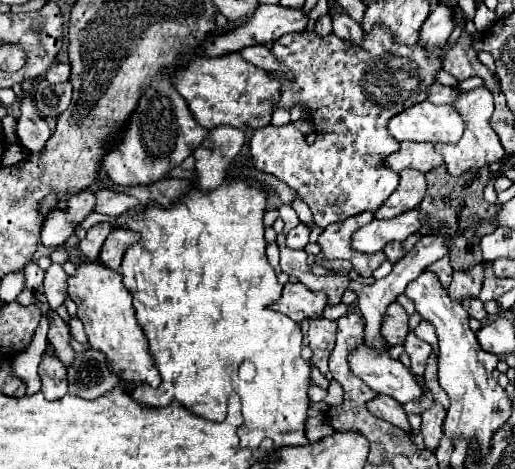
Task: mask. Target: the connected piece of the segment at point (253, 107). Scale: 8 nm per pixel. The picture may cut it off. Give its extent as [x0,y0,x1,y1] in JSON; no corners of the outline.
[171,52,279,132]

